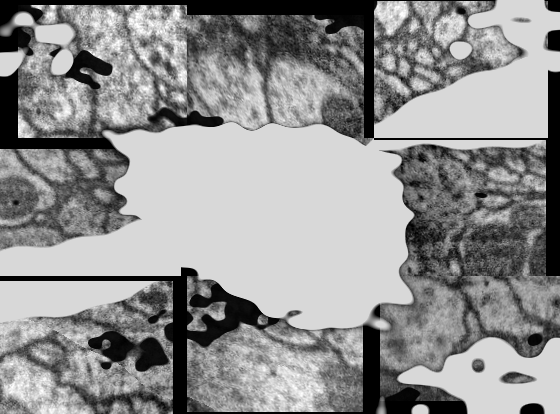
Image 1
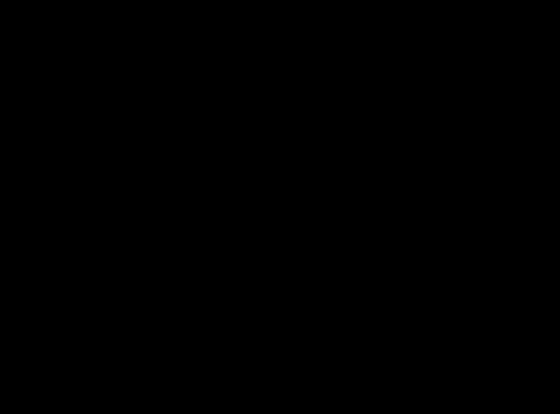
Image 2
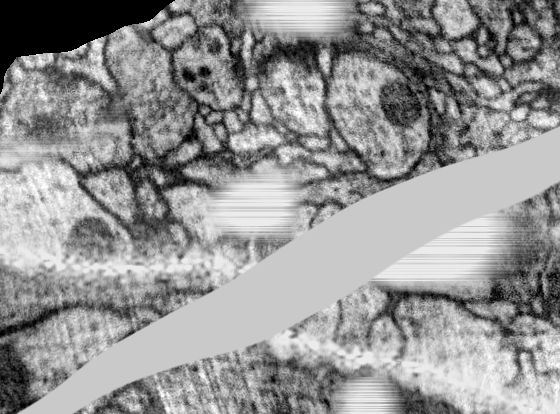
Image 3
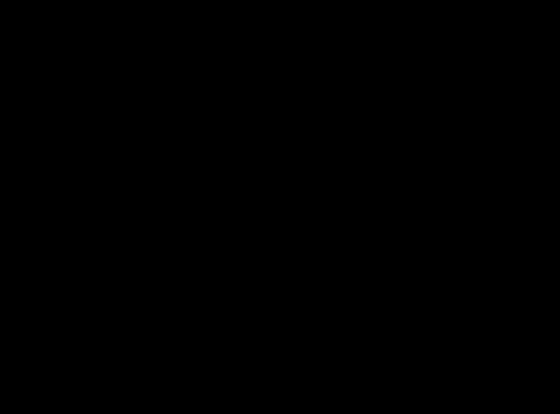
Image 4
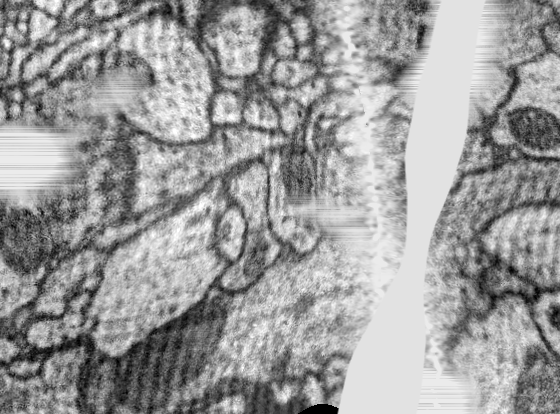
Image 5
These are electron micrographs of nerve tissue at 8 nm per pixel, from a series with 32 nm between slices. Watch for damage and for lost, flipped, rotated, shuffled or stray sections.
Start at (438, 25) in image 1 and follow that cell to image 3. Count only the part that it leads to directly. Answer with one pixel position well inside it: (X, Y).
(522, 43)

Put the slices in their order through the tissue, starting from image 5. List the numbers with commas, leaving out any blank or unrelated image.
5, 3, 1

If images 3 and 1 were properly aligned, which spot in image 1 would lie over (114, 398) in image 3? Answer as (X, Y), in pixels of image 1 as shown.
(22, 347)

